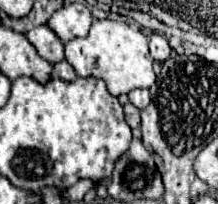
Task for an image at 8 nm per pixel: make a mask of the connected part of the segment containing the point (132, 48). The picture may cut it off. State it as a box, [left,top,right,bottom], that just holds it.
[64,19,156,97]

